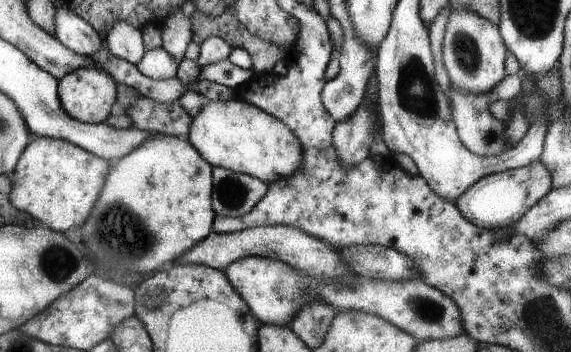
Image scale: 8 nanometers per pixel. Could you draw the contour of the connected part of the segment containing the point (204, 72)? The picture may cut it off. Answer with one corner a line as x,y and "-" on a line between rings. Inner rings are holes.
222,60
202,67
198,79
214,81
214,83
220,83
228,89
236,89
245,84
255,74
252,68
240,69
240,67
232,65
230,60

